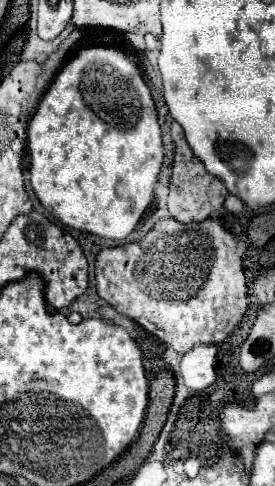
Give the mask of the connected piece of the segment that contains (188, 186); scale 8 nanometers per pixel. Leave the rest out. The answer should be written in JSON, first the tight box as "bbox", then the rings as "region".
{"bbox":[168,122,228,224],"region":[[[172,122],[170,126],[170,134],[172,134],[172,140],[174,140],[174,164],[172,164],[172,180],[170,180],[170,186],[174,192],[170,192],[168,196],[168,210],[170,214],[180,220],[182,224],[188,224],[188,222],[200,222],[200,220],[206,220],[208,216],[216,216],[222,212],[222,204],[224,204],[224,198],[228,196],[228,190],[224,186],[222,180],[218,180],[216,176],[208,174],[204,164],[192,154],[188,142],[184,140],[184,132],[180,128],[178,122]]]}

